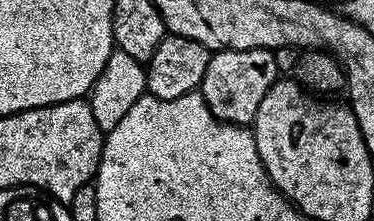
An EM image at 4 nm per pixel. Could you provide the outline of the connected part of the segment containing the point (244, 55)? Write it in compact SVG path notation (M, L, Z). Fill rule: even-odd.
M270 49L222 50L210 55L199 91L217 120L249 126L259 110L259 102L263 102L263 94L267 94L278 79L279 73Z

